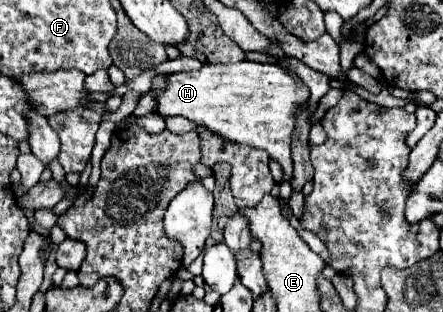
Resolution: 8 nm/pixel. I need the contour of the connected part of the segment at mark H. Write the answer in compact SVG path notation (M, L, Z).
M242 61L242 63L204 63L198 71L188 73L172 73L166 75L166 87L162 91L156 91L156 107L154 113L160 117L186 117L194 121L198 127L206 127L208 131L236 141L246 143L250 147L264 149L272 159L276 159L282 165L284 179L288 181L292 177L292 159L290 159L290 133L294 129L294 113L300 107L308 107L308 87L298 87L296 81L278 65L274 63L254 63L254 61Z

